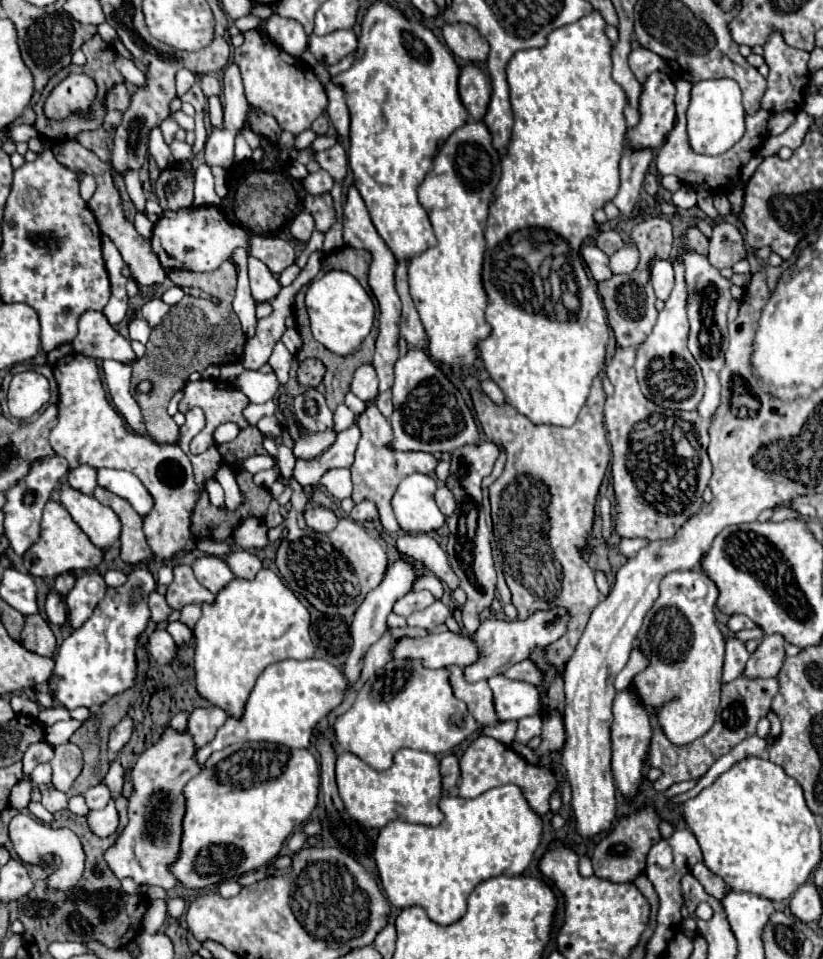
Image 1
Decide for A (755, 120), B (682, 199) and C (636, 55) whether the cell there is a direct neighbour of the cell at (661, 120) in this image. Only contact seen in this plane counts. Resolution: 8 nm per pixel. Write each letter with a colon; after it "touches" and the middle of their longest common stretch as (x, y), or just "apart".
A: touches (675, 115)
B: apart
C: touches (652, 73)

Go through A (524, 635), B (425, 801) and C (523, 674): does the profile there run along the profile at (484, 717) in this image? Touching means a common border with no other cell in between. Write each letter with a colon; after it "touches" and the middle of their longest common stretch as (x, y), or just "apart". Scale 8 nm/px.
A: touches (471, 682)
B: apart
C: apart

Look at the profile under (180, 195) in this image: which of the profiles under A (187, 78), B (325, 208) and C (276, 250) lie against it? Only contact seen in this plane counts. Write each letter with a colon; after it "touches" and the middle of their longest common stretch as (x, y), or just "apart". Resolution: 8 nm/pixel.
A: apart
B: apart
C: apart

